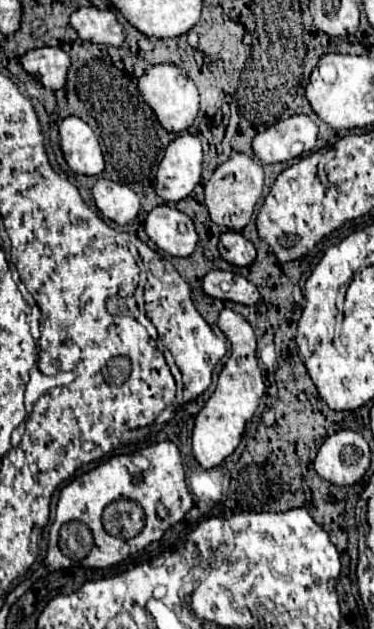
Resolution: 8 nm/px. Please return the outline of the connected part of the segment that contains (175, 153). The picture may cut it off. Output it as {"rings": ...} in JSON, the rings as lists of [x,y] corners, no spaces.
{"rings":[[[179,134],[169,148],[165,148],[165,156],[157,168],[157,196],[173,204],[187,198],[201,182],[201,162],[201,140],[191,134]]]}

